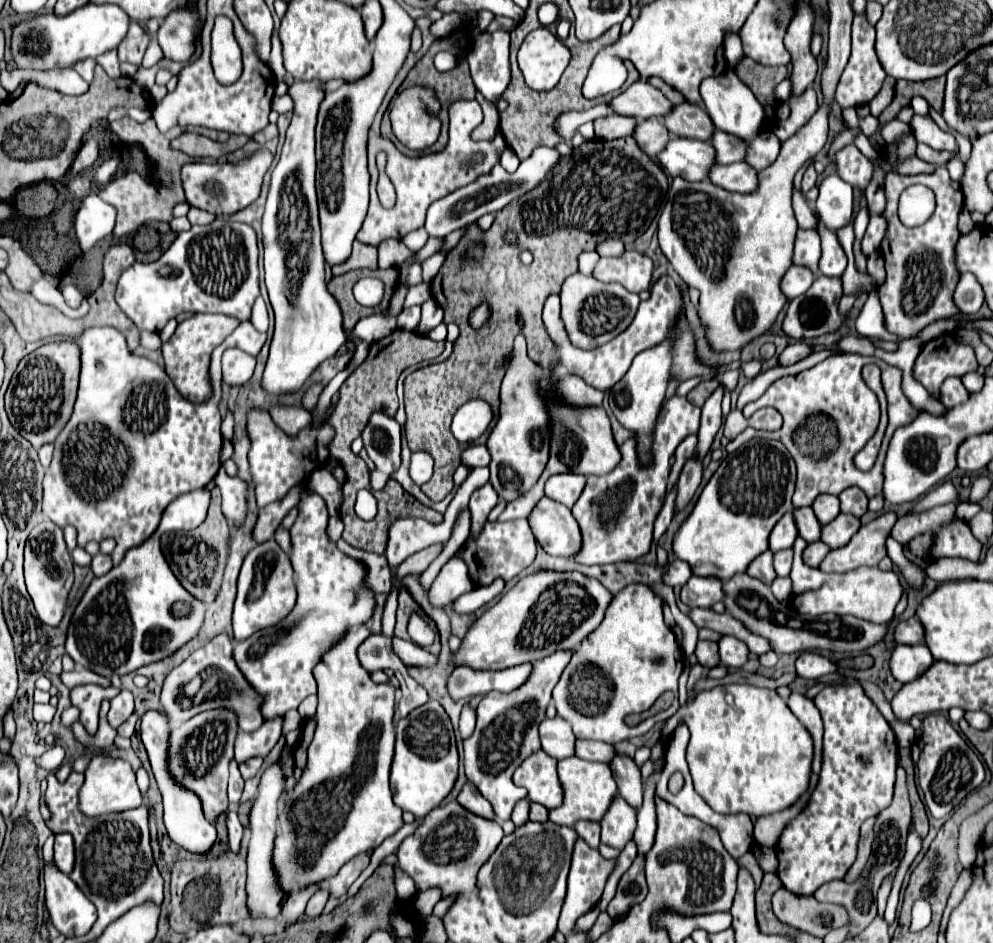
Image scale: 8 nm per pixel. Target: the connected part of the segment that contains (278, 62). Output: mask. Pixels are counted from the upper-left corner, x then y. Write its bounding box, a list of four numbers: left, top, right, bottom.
[268,31,286,86]

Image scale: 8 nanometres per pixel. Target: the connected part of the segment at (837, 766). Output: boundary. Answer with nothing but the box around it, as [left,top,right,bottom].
[775,679,897,895]

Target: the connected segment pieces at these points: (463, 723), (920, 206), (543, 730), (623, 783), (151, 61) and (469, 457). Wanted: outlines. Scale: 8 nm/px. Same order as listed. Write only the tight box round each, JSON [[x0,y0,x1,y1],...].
[[459,705,475,741],[899,185,935,227],[539,717,575,757],[609,753,643,807],[141,37,163,68],[461,445,489,467]]

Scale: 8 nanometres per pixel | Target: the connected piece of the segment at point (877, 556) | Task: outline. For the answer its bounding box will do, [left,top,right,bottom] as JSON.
[821,513,897,573]

